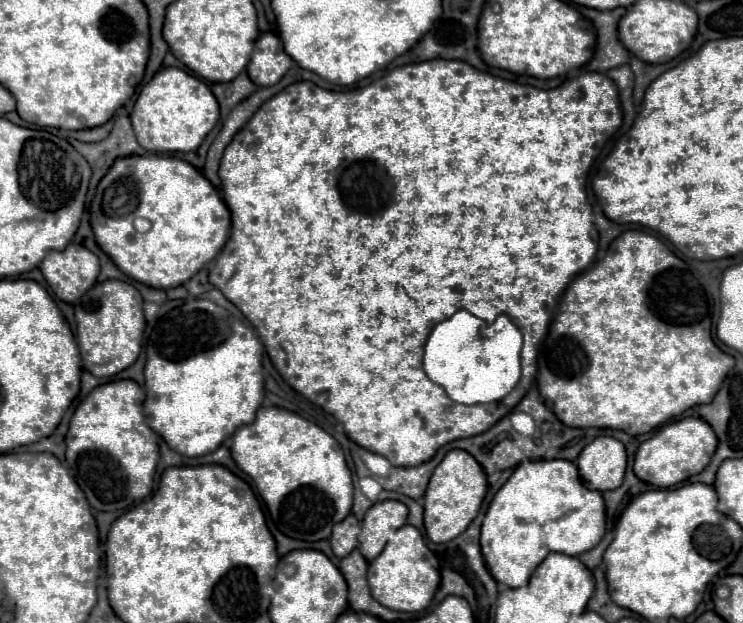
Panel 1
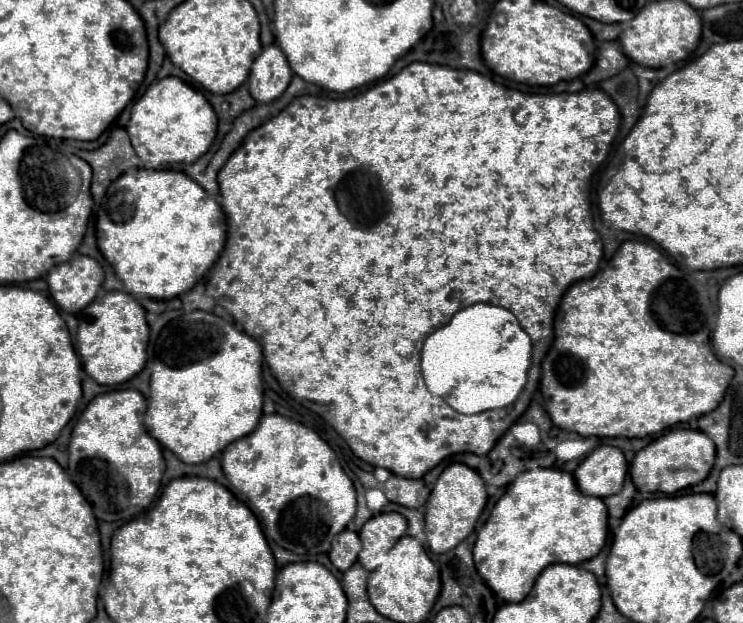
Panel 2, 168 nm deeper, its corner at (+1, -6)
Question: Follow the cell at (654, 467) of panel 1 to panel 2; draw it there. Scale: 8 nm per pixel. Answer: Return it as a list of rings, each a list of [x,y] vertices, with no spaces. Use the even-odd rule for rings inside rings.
[[[673,429],[641,449],[631,465],[631,477],[641,491],[675,494],[703,481],[715,463],[715,443],[699,429]]]

